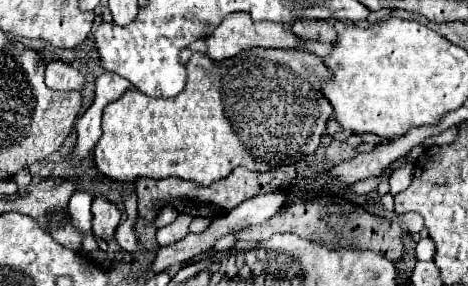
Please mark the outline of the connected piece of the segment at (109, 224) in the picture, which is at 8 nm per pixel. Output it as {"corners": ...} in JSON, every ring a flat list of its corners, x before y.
{"corners":[[97,196,97,198,93,200,91,212,93,212,93,220,91,220,93,234,95,234,97,238,111,240,113,234,115,234,115,228,119,226,119,220,121,220,119,208,117,208,113,202,109,202,107,198]]}

